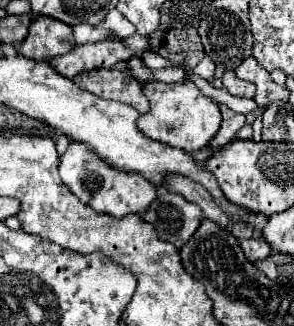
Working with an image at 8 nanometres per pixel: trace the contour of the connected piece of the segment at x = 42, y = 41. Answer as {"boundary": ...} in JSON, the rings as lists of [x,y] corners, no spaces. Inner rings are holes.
{"boundary":[[[35,16],[27,38],[19,44],[19,52],[37,62],[49,62],[71,52],[75,46],[73,28],[47,16]]]}

